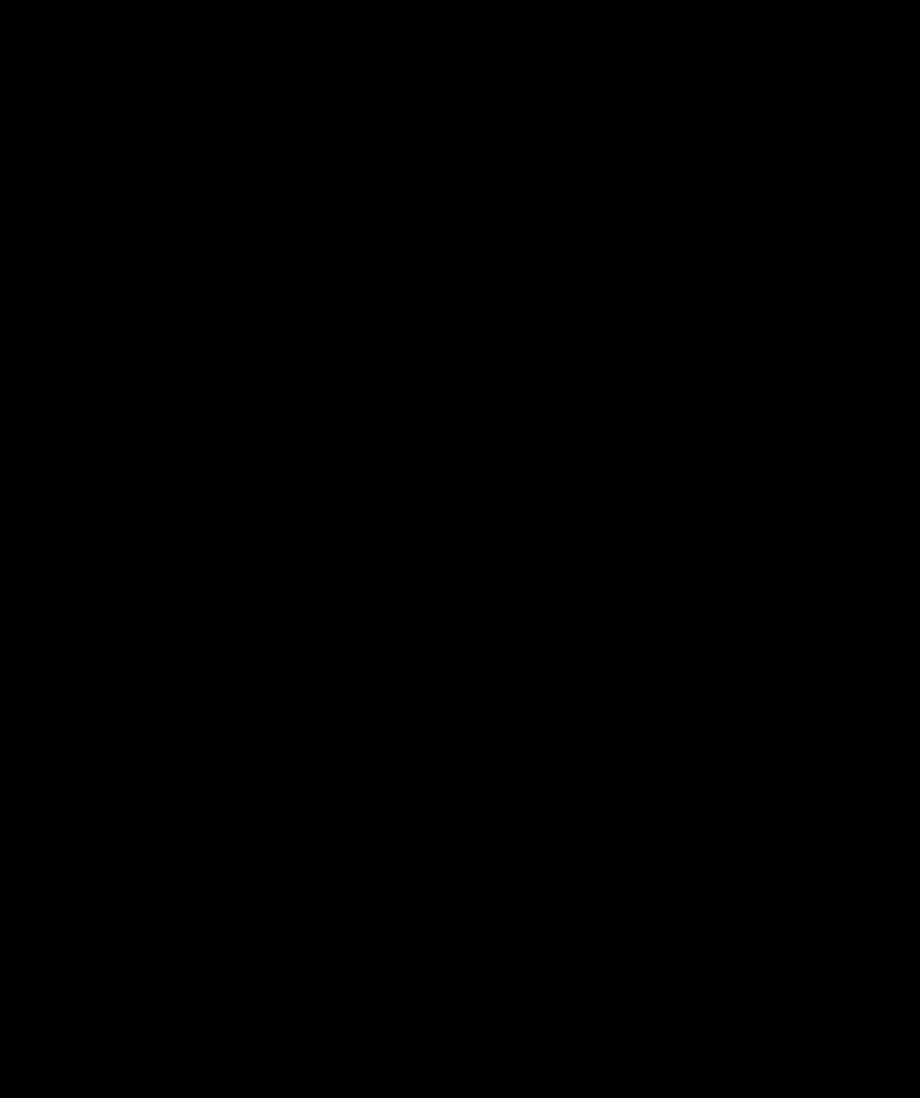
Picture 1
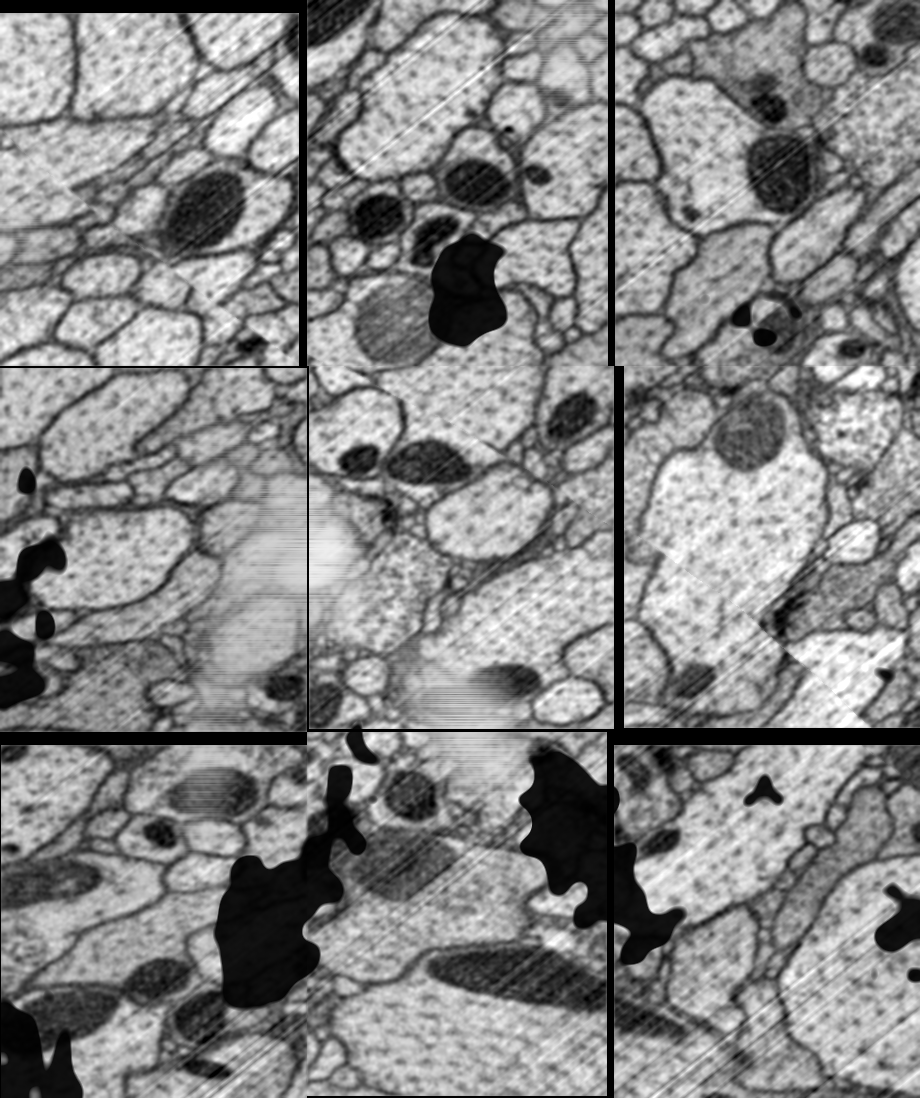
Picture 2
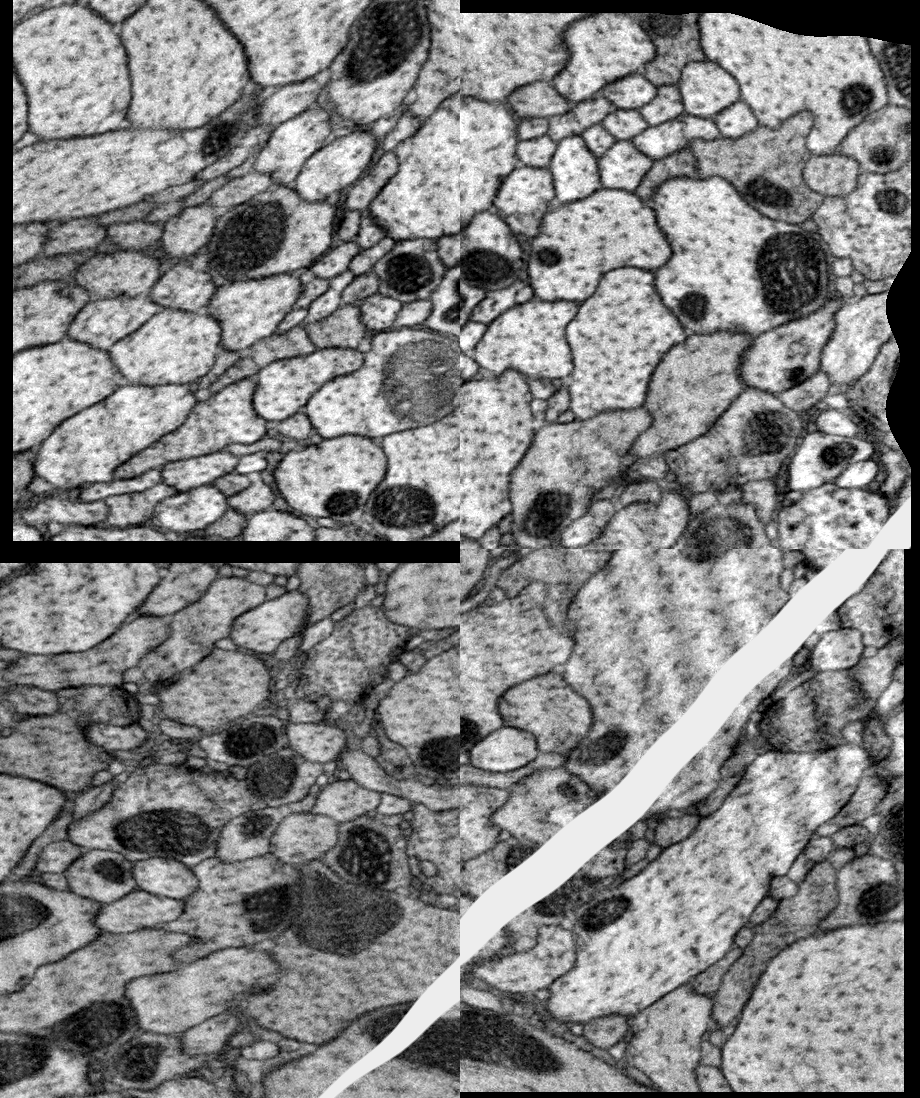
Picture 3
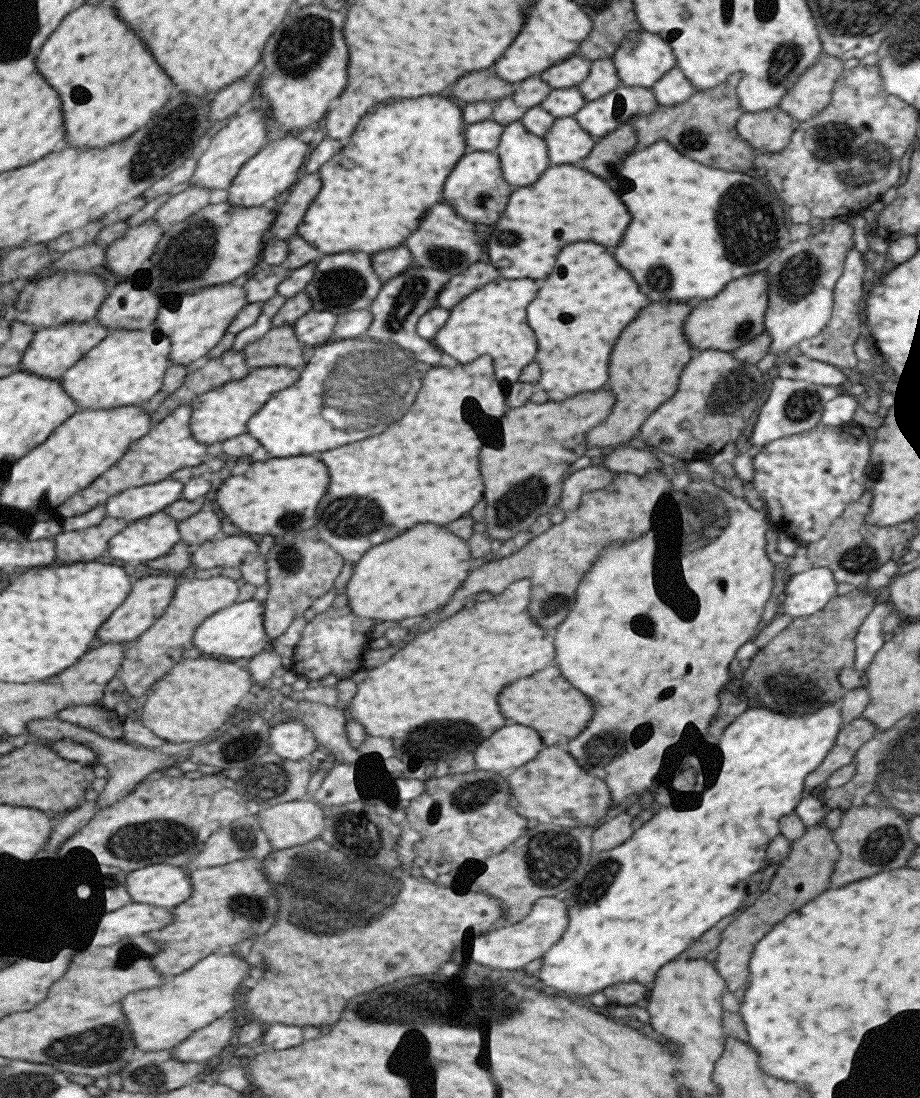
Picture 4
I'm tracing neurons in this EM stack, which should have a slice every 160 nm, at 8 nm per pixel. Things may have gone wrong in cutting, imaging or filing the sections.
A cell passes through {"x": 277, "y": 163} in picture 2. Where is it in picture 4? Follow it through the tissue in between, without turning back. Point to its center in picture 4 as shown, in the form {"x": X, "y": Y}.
{"x": 264, "y": 177}

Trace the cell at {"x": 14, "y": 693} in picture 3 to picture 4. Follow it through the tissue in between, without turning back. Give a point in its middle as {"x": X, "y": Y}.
{"x": 127, "y": 766}

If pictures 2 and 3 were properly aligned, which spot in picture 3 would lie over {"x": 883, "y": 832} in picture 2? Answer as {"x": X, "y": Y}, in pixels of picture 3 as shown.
{"x": 836, "y": 895}

